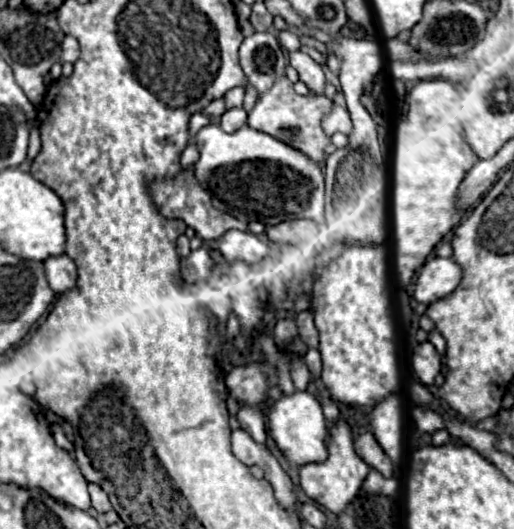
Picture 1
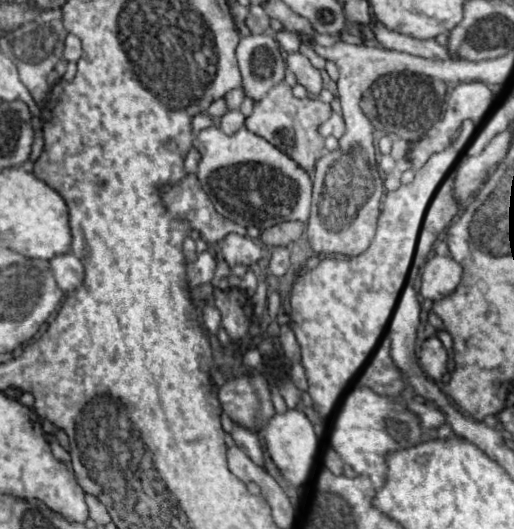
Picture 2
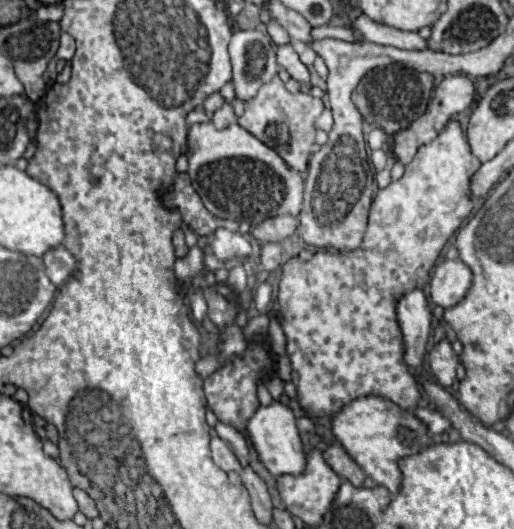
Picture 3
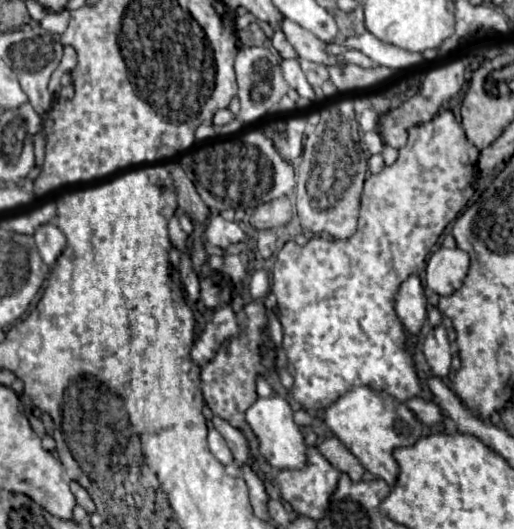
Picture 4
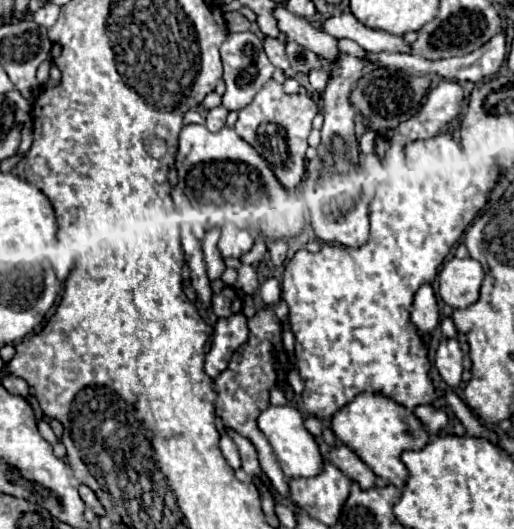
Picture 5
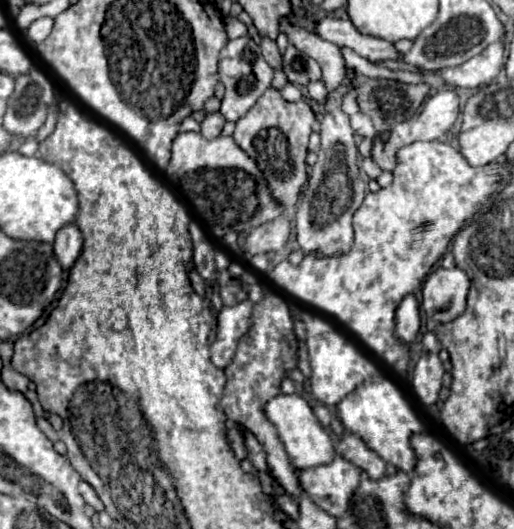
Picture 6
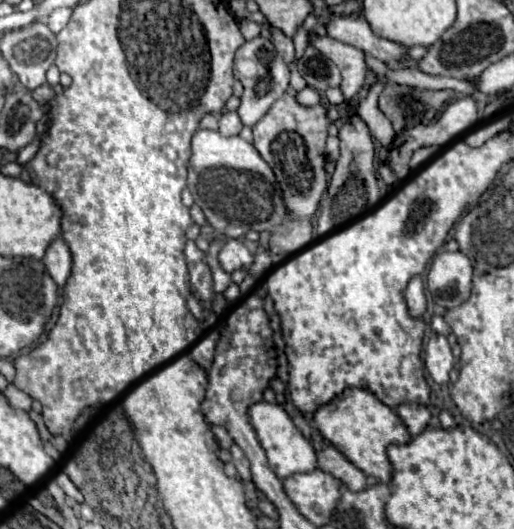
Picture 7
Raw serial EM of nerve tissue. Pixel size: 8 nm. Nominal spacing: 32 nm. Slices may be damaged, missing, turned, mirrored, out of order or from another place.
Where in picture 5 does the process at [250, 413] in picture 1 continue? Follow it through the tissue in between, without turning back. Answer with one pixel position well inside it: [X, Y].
[250, 461]

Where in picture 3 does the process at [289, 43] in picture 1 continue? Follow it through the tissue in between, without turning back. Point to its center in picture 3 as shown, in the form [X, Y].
[279, 36]

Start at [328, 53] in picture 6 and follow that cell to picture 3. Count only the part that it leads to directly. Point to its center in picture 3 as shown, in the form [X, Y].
[299, 29]

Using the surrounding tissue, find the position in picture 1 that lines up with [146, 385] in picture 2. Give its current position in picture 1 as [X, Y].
[150, 373]

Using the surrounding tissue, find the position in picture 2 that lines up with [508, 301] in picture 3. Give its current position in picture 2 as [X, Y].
[501, 297]

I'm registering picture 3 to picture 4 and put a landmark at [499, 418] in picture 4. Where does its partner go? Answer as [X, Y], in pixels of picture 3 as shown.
[502, 426]

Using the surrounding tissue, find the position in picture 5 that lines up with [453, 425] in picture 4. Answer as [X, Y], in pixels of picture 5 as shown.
[463, 431]

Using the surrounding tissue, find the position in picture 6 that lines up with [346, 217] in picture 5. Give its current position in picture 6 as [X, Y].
[331, 228]

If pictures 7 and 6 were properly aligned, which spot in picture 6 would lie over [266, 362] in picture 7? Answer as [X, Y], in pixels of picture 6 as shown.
[288, 354]

